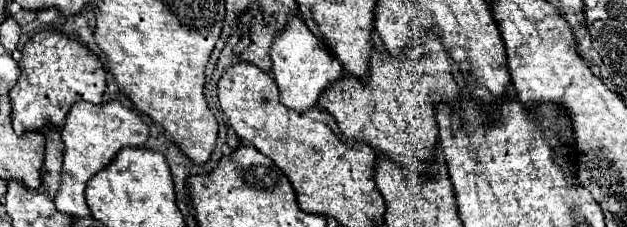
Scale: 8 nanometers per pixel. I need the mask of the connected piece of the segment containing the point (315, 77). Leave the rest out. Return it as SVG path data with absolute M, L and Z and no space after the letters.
M299 16L287 18L287 26L273 38L271 46L271 74L279 86L281 102L297 112L305 112L317 104L321 92L343 76L343 66L329 52L325 42L315 38L315 34L307 28L307 24Z

